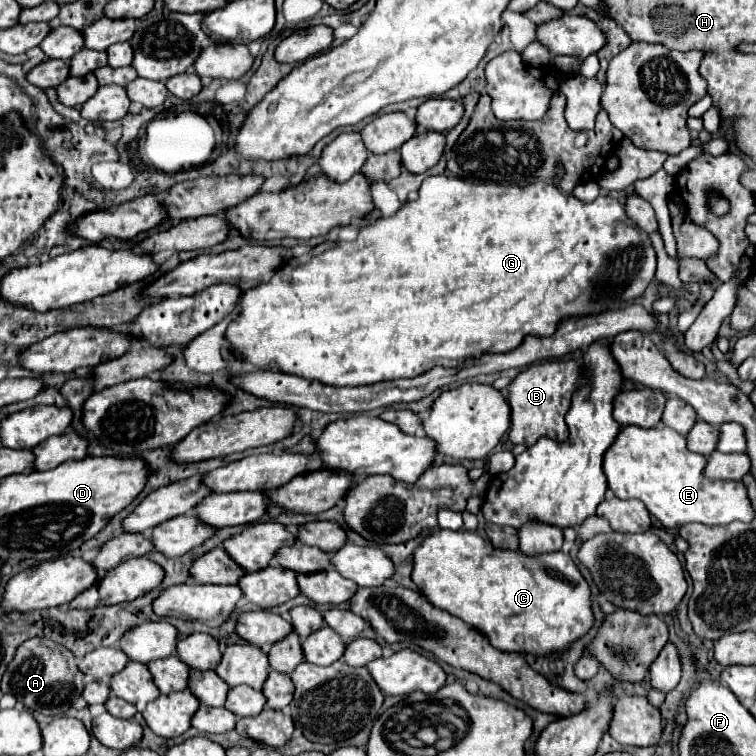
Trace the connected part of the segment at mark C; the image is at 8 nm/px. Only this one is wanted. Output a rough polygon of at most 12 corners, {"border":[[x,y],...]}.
{"border":[[434,530],[412,582],[504,652],[558,652],[594,622],[568,554]]}

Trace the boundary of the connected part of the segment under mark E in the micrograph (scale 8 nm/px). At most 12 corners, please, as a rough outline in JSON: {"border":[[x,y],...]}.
{"border":[[664,424],[622,426],[608,488],[664,526],[750,522],[738,482]]}

